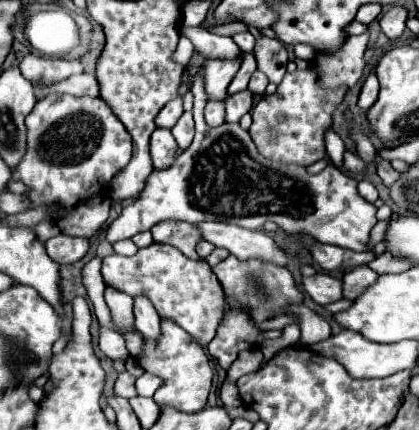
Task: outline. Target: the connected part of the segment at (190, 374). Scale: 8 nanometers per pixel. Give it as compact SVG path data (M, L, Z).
M160 320L160 336L156 340L142 338L142 352L136 358L140 368L150 374L156 374L164 380L164 384L154 394L156 404L168 404L178 408L180 412L200 412L206 406L208 392L212 388L212 368L208 364L208 356L204 348L196 342L194 336L188 336L174 320Z

